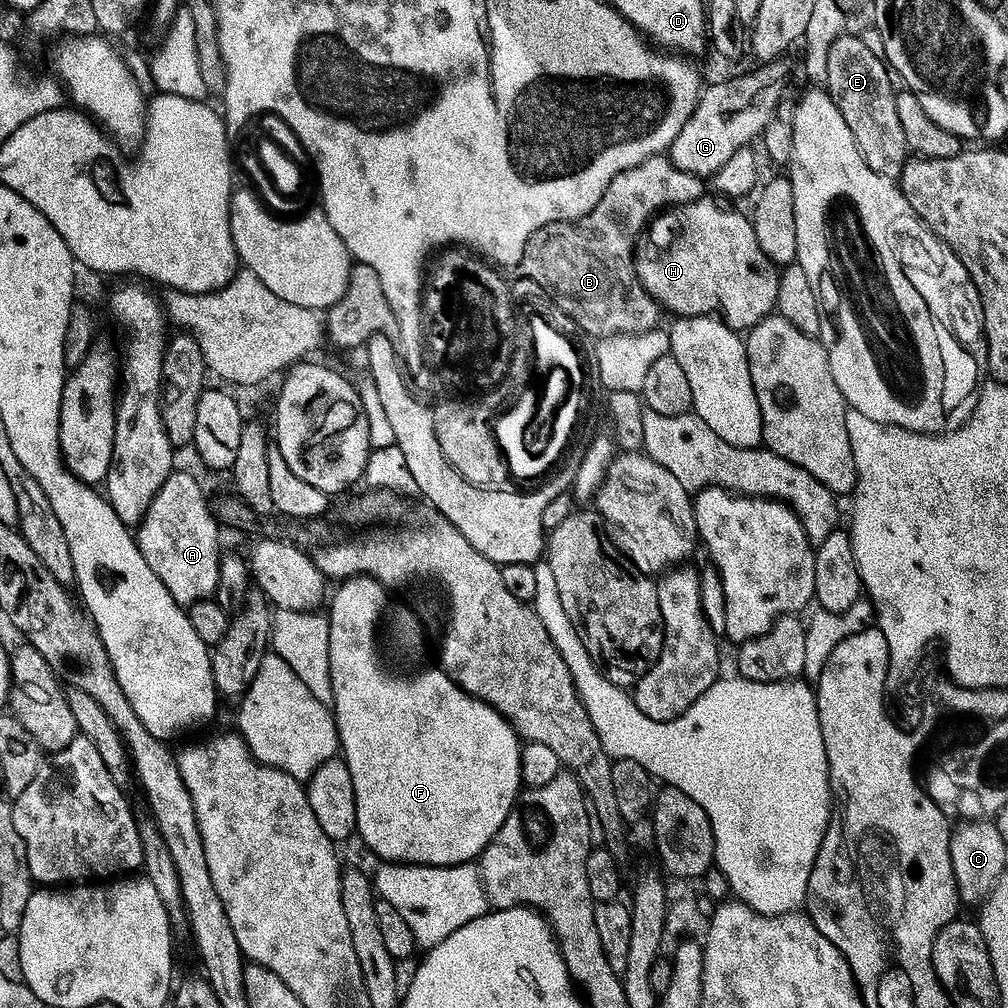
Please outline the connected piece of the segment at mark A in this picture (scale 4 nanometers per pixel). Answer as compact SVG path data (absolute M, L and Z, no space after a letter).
M174 470L166 482L162 482L158 494L154 494L134 535L150 570L162 578L162 586L170 590L181 606L187 606L209 599L216 591L222 557L220 530L217 517L212 517L204 501L199 482L188 472Z

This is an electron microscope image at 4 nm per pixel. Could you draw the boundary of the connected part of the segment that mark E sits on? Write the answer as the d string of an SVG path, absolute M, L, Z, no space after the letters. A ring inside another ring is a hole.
M861 42L844 43L833 43L829 47L826 91L842 112L842 118L846 118L846 126L850 126L850 134L854 134L854 142L858 142L858 150L870 170L888 180L896 180L910 159L906 134L902 134L902 124L898 122L897 89L892 88L889 69L881 57L872 54Z

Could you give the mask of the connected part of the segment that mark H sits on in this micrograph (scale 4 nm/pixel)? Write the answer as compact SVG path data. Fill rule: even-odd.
M701 198L699 200L691 200L688 204L677 204L669 206L656 213L646 225L646 231L643 233L642 239L637 243L634 249L634 259L636 261L636 276L640 280L640 285L647 290L660 305L665 313L673 312L673 317L683 316L714 316L719 317L724 323L735 330L747 330L752 328L759 320L763 320L766 316L773 315L776 307L776 299L778 298L778 282L780 281L780 272L777 265L773 264L770 258L766 258L766 254L762 254L762 246L758 246L758 238L754 238L754 226L751 219L747 215L744 216L740 212L735 212L732 208L723 208L719 204L721 201L708 200L709 198Z

